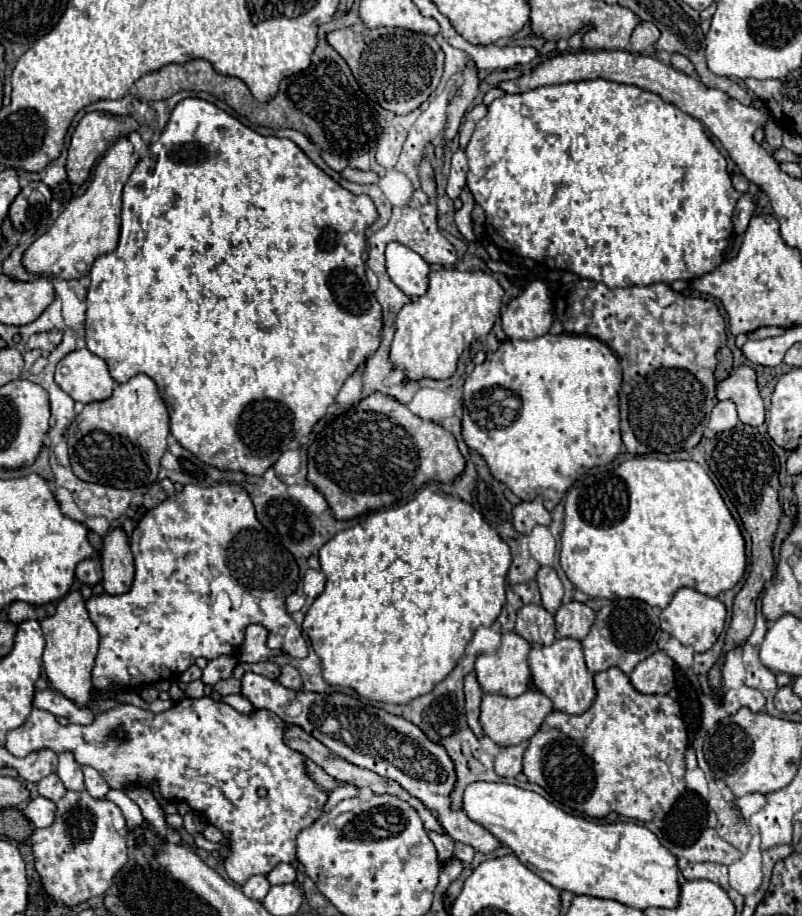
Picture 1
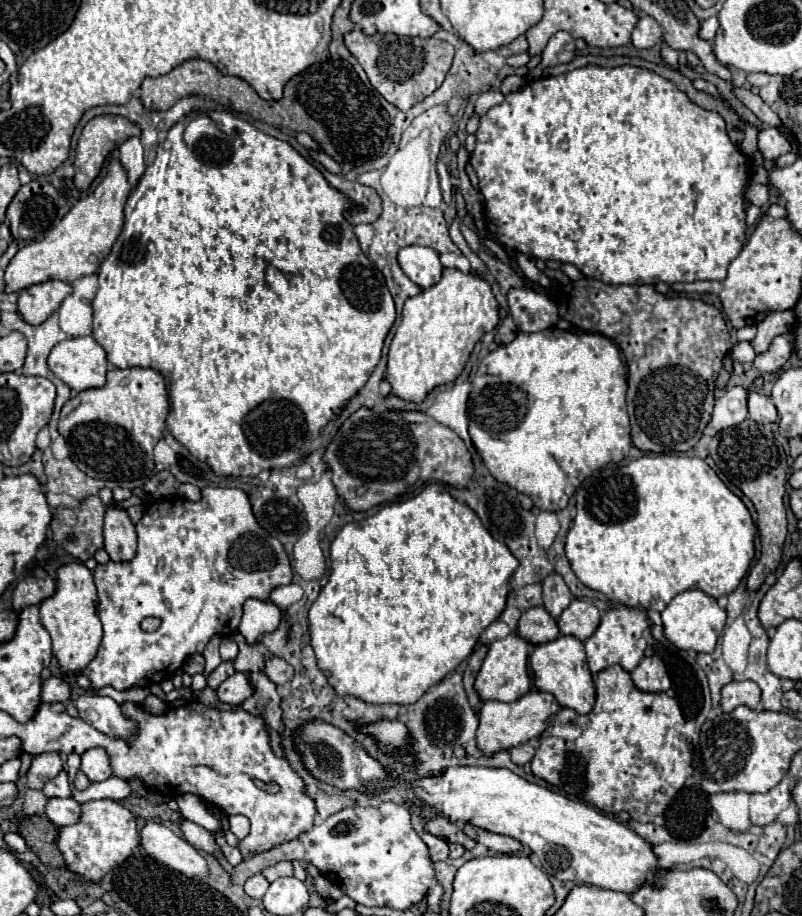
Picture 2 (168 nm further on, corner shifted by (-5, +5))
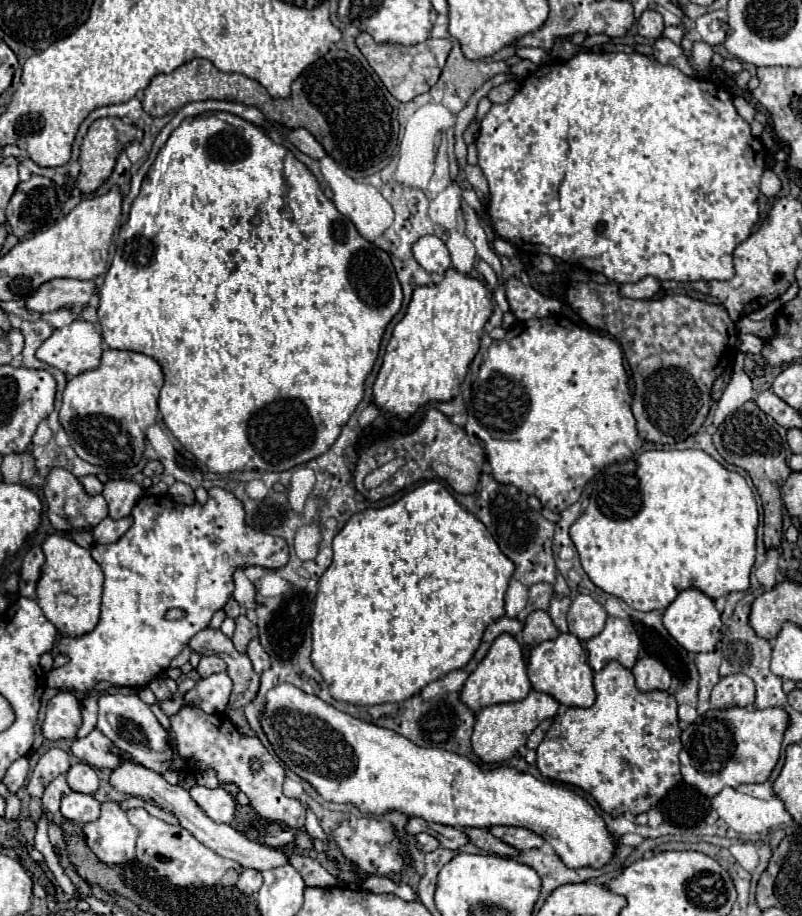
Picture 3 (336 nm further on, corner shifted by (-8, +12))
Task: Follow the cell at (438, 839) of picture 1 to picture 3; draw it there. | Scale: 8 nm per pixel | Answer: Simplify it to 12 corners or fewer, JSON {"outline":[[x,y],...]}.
{"outline":[[416,835],[416,847],[422,853],[438,849],[432,835]]}

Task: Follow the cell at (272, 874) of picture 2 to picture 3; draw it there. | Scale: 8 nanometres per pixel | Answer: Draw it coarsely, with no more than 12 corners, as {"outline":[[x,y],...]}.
{"outline":[[132,761],[120,765],[116,791],[172,811],[214,853],[258,871],[286,865],[282,849],[214,823],[180,785]]}

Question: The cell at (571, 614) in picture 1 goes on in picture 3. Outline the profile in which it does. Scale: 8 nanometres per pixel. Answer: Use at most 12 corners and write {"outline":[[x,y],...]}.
{"outline":[[576,595],[568,609],[570,633],[588,641],[608,615],[590,595]]}

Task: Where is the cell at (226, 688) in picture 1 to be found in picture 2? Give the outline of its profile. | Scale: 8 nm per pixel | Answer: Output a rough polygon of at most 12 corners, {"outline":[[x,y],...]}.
{"outline":[[221,662],[207,678],[211,688],[219,688],[229,676],[235,674],[231,662]]}

